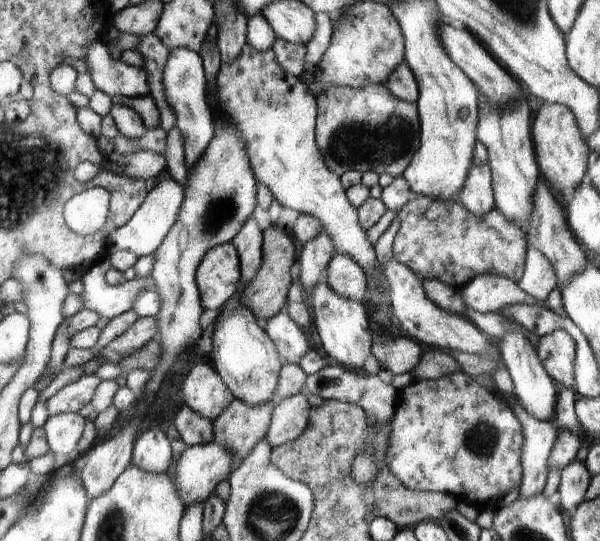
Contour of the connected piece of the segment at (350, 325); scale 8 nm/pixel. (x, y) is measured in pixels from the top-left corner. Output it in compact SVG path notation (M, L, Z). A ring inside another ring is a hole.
M325 275L316 282L316 286L309 294L312 310L314 310L316 332L319 332L320 342L324 346L324 350L328 356L333 358L335 363L358 371L372 352L372 325L366 305L342 298L340 294L334 293L334 290L328 286Z

